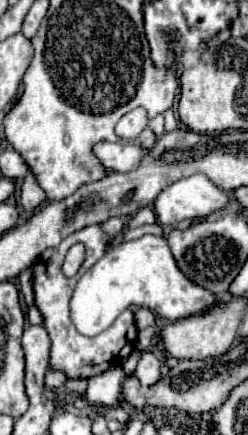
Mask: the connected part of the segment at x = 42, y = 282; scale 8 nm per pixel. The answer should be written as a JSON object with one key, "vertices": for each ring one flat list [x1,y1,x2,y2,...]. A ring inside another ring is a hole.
{"vertices":[[96,224,96,226,90,226,90,228,78,230,78,232,70,234,70,236,66,236,58,246,44,250,40,260,36,260,36,264,34,264,34,280,32,280,34,298,36,298,38,310,44,316,44,328,48,330,50,340,52,340,50,366,58,368,58,370,64,370,68,378,92,378,92,376,98,376,104,370,110,370,110,368,122,364,130,356,130,352,134,350,136,324,134,324,134,316,132,316,130,310,124,310,108,330,104,330,104,332,100,332,98,336,92,336,92,338,80,334,76,330,76,326,72,324,72,320,70,320,70,298,72,298,74,286,82,278,82,274,98,258,104,256,106,244,108,244,108,236,102,232,100,224],[76,242,82,242,86,246,86,260,84,260,84,264,82,264,82,268,80,268,80,272,76,276,66,278,62,274,62,262,64,262,64,256,68,252,68,248,72,244,76,244]]}

